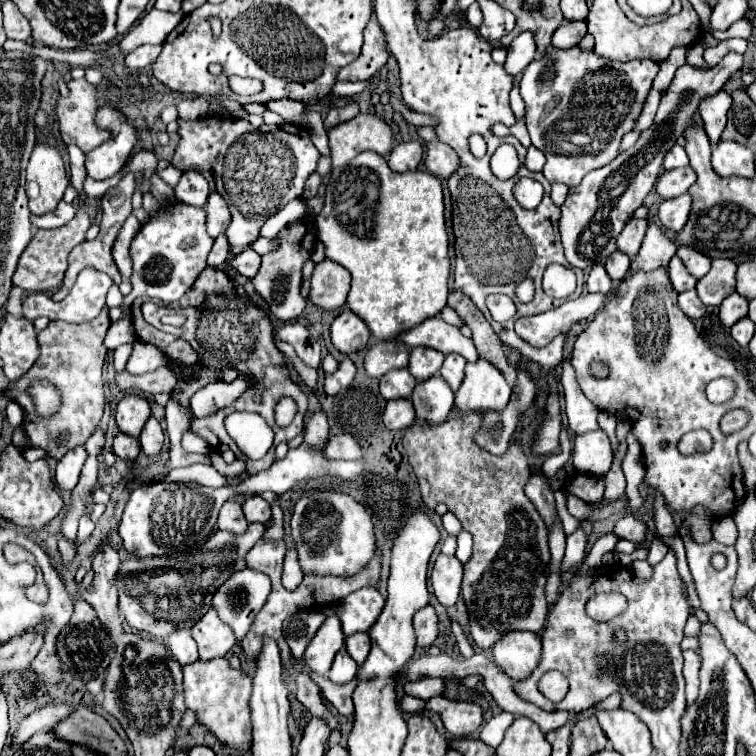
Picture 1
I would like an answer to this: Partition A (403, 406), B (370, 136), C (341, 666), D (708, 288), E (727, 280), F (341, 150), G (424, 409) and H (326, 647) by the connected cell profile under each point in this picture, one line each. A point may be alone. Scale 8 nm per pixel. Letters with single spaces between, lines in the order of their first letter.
A
B F
C
D E
G
H

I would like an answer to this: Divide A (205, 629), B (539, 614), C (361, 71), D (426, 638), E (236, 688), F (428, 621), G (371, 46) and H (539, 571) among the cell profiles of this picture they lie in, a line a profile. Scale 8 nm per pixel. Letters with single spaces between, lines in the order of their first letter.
A
B H
C G
D F
E

